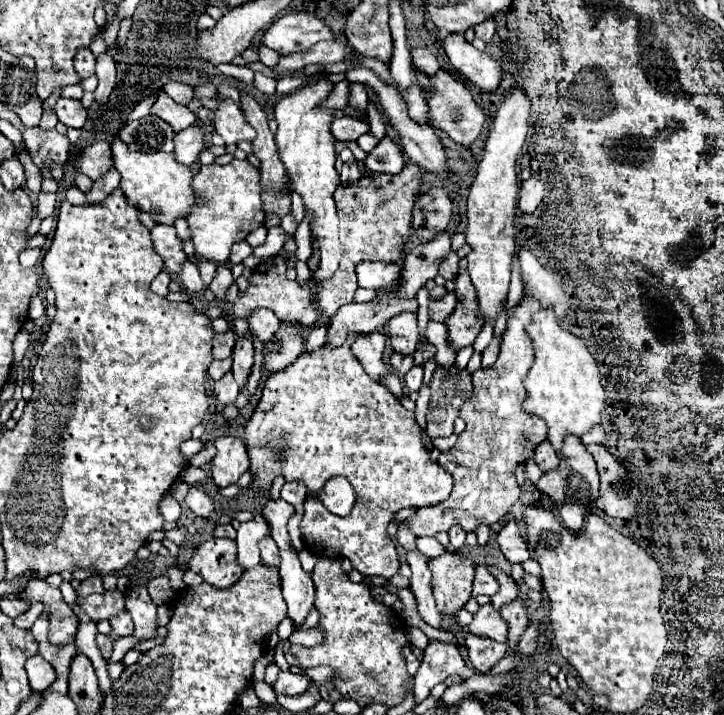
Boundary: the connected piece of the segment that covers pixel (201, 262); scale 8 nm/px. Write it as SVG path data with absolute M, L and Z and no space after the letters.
M198 259L196 265L198 265L198 269L200 269L202 281L208 285L208 283L214 279L214 275L216 275L216 265L214 265L214 263L208 263L206 259Z

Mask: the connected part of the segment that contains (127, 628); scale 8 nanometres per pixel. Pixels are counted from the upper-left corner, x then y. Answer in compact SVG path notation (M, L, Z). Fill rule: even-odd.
M128 611L116 615L116 617L111 617L110 625L112 625L112 631L120 637L132 635L134 631L134 623L132 623L132 617L128 615Z

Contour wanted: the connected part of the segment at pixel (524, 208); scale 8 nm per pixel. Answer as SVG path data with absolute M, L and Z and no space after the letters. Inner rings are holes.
M530 177L528 181L522 181L520 185L520 195L518 195L518 209L522 213L534 213L536 207L544 201L546 187L540 179Z

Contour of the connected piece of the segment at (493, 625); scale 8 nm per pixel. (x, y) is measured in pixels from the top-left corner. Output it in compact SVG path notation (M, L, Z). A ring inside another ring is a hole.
M490 603L482 605L478 609L478 613L474 615L474 621L470 623L468 631L472 635L494 639L494 641L500 641L500 643L508 641L508 625L504 623L500 613Z

